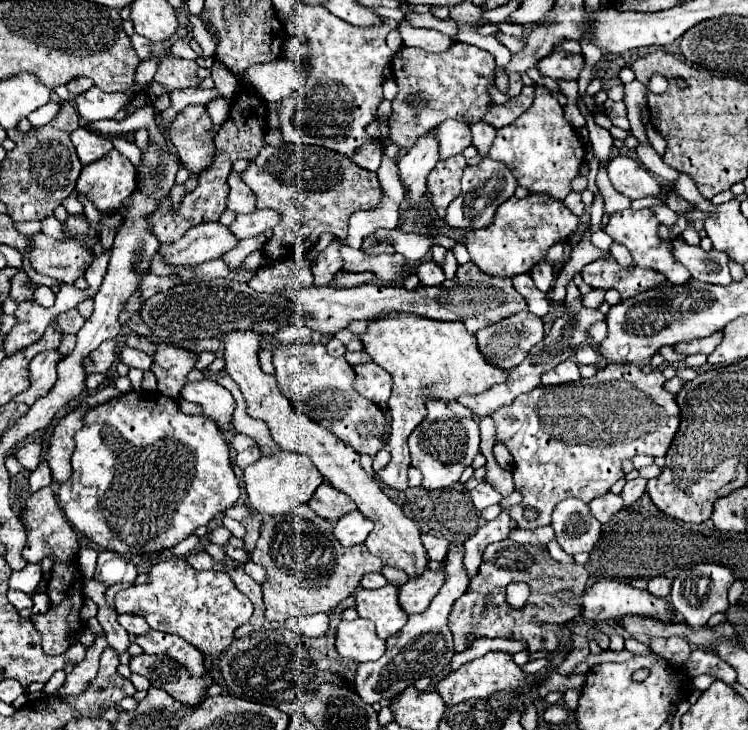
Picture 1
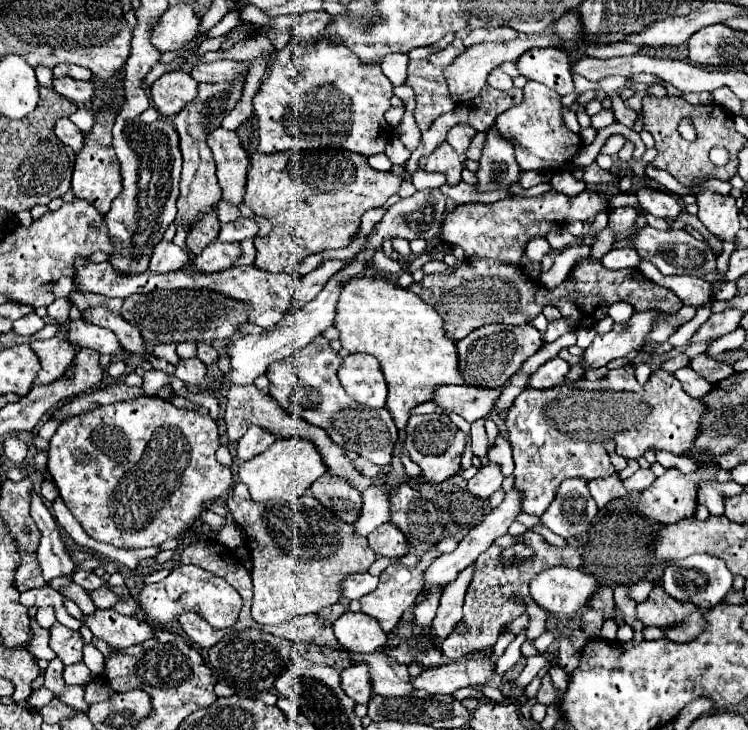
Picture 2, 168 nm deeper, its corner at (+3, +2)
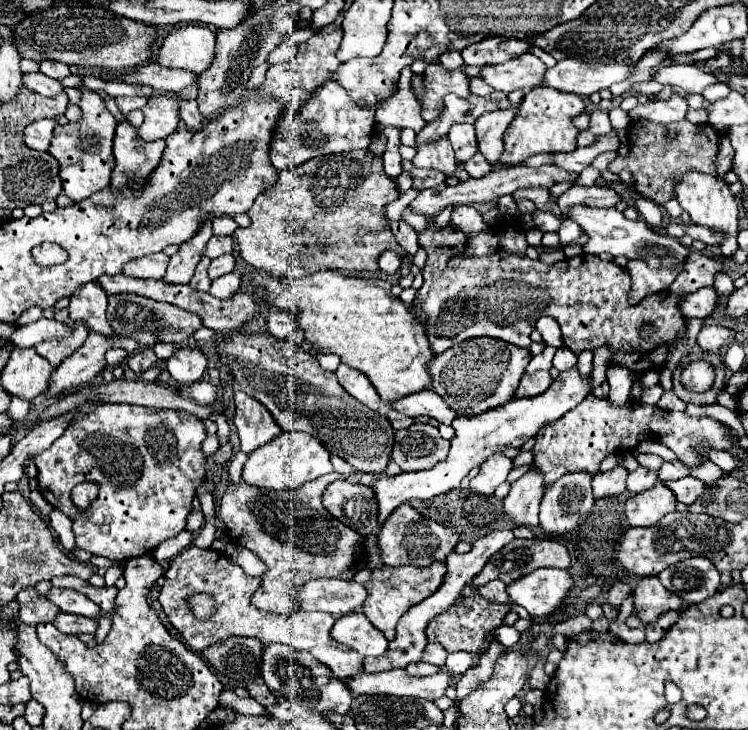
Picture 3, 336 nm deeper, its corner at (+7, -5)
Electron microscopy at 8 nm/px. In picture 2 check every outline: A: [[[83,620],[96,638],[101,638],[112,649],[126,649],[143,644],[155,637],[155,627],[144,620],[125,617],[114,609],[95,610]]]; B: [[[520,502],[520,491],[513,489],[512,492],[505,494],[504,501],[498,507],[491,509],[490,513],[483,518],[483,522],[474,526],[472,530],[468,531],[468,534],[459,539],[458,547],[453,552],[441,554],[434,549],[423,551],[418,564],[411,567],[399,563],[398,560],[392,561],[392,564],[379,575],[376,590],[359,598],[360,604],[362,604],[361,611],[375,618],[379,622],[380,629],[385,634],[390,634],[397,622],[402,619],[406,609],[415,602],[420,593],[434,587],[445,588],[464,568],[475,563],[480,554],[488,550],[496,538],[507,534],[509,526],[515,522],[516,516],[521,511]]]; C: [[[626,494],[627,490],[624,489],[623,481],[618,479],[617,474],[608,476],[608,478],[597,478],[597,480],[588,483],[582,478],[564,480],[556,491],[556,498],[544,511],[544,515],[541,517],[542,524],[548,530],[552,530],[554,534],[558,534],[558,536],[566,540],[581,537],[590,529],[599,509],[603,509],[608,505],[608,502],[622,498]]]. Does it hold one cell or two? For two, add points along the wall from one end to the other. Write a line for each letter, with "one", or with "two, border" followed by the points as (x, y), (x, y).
A: one
B: two, border (441, 555), (423, 572), (423, 590)
C: two, border (587, 483), (588, 492), (595, 505), (599, 508)

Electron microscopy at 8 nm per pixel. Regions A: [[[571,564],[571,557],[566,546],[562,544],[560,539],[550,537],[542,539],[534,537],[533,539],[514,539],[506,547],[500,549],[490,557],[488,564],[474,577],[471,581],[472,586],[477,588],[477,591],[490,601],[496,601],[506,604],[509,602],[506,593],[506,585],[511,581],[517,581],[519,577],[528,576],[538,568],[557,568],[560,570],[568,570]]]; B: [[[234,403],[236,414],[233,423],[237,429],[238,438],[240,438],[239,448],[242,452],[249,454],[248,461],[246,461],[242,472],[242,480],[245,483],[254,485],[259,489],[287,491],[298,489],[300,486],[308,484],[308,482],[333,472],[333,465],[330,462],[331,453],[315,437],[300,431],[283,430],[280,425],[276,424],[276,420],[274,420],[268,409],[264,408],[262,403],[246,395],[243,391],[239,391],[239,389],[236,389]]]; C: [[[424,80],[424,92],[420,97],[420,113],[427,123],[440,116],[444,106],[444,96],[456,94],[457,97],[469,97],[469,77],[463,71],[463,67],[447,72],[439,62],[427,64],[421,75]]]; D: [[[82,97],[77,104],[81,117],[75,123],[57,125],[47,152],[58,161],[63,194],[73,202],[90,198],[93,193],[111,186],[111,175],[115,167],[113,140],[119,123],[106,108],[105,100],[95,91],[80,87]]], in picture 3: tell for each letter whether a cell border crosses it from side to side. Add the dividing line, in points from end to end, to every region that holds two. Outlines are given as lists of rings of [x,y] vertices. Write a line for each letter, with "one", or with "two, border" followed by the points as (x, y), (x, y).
A: two, border (505, 585), (501, 580), (495, 579), (476, 587)
B: two, border (283, 430), (266, 442), (249, 454)
C: one
D: one

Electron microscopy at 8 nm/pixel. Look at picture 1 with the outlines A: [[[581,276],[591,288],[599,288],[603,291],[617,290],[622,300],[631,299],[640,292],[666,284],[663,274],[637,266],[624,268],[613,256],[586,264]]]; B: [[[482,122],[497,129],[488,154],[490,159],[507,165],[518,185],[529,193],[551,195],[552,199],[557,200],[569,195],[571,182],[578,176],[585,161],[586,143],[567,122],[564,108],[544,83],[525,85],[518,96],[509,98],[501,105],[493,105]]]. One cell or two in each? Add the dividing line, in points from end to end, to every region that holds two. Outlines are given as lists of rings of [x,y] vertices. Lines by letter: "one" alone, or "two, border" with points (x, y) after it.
A: one
B: two, border (534, 86), (533, 99), (527, 109), (511, 123), (502, 125), (497, 129)

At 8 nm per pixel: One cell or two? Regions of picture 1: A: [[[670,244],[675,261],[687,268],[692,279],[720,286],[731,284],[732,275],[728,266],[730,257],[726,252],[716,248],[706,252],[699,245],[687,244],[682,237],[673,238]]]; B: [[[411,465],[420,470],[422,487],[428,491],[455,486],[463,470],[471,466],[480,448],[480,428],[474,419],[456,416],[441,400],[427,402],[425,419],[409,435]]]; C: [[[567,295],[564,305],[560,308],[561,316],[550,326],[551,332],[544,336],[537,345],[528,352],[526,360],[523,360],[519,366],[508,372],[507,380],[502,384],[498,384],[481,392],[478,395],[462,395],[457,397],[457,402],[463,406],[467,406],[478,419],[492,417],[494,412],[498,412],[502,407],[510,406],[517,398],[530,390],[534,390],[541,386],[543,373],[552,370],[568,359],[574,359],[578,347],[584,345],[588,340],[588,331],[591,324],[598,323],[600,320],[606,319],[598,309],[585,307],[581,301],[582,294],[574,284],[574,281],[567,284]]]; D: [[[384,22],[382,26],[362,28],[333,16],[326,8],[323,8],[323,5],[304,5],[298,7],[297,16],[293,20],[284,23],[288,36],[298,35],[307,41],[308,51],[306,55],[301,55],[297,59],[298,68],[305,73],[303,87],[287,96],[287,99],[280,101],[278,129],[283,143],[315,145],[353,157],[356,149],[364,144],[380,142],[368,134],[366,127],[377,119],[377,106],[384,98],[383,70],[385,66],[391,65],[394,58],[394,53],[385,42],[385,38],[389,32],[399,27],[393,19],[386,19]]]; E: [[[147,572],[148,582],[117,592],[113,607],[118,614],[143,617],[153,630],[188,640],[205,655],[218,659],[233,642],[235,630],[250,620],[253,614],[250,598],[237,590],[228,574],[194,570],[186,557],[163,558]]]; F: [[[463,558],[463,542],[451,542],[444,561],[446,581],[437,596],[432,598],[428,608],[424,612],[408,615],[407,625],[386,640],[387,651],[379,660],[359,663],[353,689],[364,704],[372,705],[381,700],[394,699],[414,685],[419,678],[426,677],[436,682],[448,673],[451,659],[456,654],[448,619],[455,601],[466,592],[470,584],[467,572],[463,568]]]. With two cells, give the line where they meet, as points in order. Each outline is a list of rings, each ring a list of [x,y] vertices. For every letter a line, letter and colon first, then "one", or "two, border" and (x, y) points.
A: one
B: one
C: one
D: one
E: one
F: one

